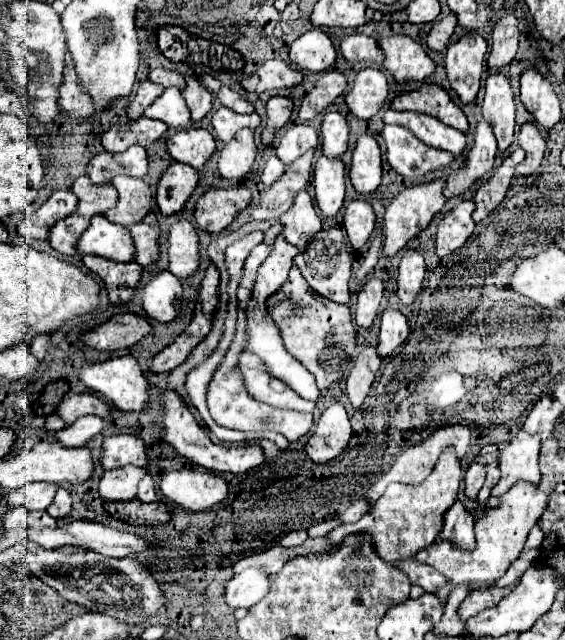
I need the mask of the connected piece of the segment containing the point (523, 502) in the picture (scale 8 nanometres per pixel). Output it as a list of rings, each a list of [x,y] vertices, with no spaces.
[[[516,482],[506,494],[500,496],[498,504],[488,508],[474,524],[476,530],[476,548],[474,550],[464,550],[460,546],[456,546],[450,540],[434,540],[426,550],[428,550],[428,560],[426,564],[430,564],[432,568],[436,568],[448,582],[440,588],[434,590],[434,596],[440,600],[442,606],[446,606],[450,592],[460,586],[460,584],[468,584],[470,592],[472,590],[484,590],[490,588],[494,582],[498,582],[508,566],[520,556],[526,536],[530,532],[530,528],[540,520],[542,512],[546,510],[548,504],[548,492],[544,492],[538,484],[530,484],[530,482]]]

